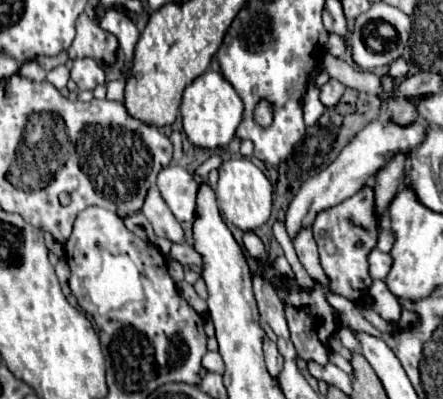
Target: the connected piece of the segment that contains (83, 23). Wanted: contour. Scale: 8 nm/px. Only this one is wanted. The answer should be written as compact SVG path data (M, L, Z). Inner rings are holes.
M87 16L77 18L77 36L69 46L67 54L71 60L75 58L93 58L103 62L105 66L113 66L117 62L119 42L117 38L103 28L87 28Z

